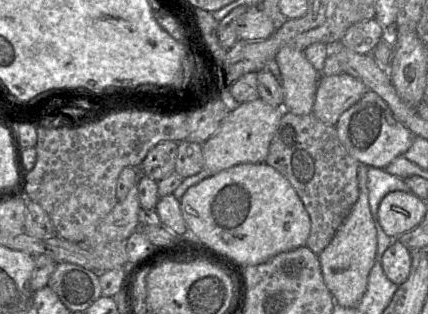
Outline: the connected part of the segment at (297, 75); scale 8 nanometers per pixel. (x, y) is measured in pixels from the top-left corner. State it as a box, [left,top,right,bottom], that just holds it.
[275,47,320,115]

